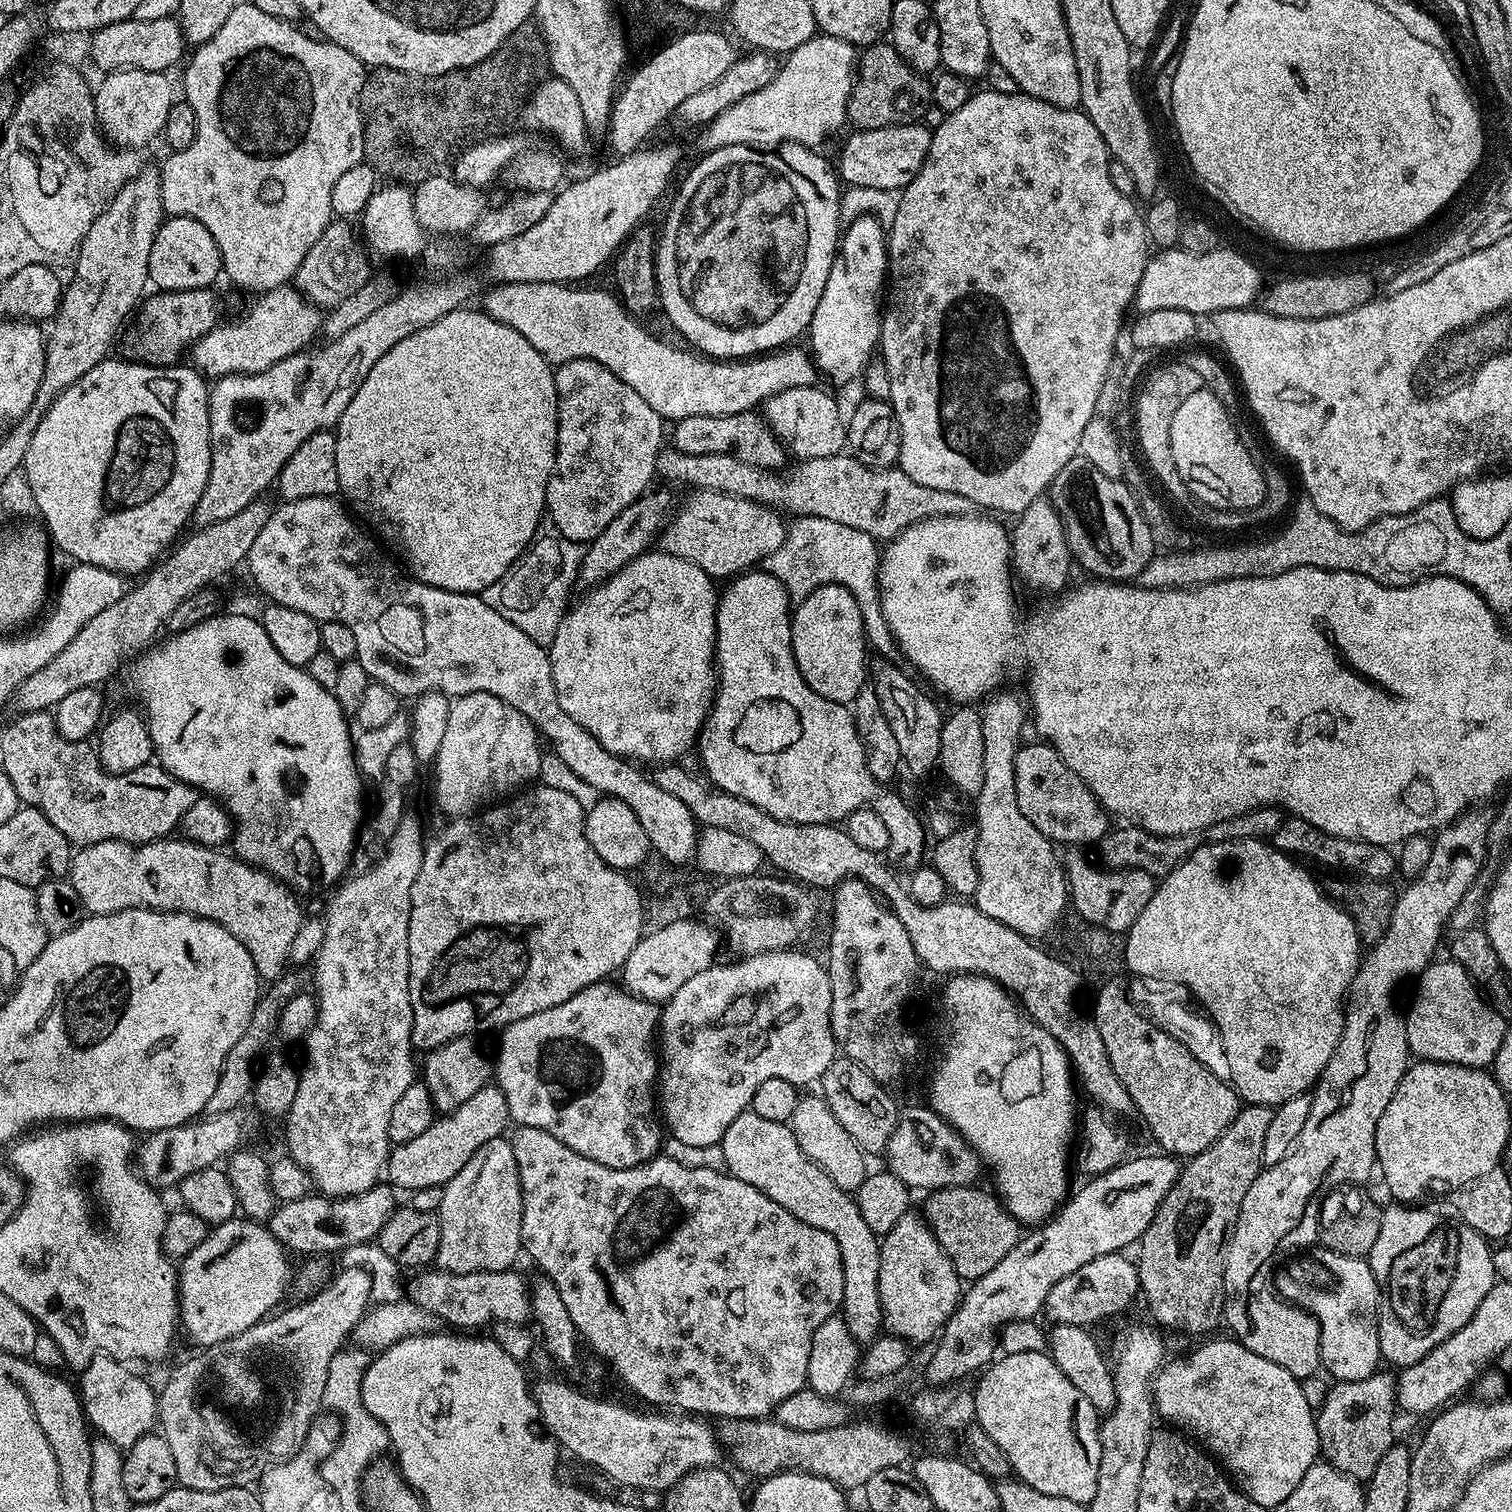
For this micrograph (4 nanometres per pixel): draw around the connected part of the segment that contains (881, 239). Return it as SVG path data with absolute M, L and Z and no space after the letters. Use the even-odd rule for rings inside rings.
M861 218L849 223L843 229L836 257L830 266L830 278L826 278L826 290L822 290L822 298L818 298L818 306L806 333L807 339L812 339L810 355L817 369L823 375L825 372L836 384L859 381L864 375L865 366L877 351L882 319L882 293L886 288L887 270L888 242L885 229L872 218Z

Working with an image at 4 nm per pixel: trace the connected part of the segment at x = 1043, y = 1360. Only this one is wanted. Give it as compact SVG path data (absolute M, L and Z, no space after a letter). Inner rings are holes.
M1047 1351L1001 1355L979 1373L978 1379L975 1423L1002 1446L1002 1454L1010 1458L1010 1466L1018 1479L1034 1490L1042 1490L1042 1494L1070 1498L1070 1502L1085 1506L1091 1504L1094 1490L1098 1490L1098 1466L1102 1462L1102 1420L1090 1398L1058 1370Z

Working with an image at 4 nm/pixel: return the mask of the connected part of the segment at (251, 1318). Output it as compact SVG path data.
M233 1218L215 1225L215 1227L209 1231L208 1236L204 1238L202 1242L198 1242L198 1246L194 1246L194 1250L190 1250L190 1254L186 1254L183 1260L179 1261L178 1264L178 1302L181 1306L180 1324L183 1333L185 1330L194 1343L200 1344L196 1346L205 1349L209 1348L211 1344L226 1342L226 1338L234 1338L234 1334L242 1334L242 1330L250 1330L250 1326L254 1326L259 1320L265 1319L265 1317L277 1307L275 1304L283 1298L284 1291L288 1288L288 1280L290 1284L290 1277L294 1272L294 1268L288 1265L288 1259L290 1259L290 1253L288 1249L285 1248L284 1243L278 1238L274 1238L272 1231L259 1220Z

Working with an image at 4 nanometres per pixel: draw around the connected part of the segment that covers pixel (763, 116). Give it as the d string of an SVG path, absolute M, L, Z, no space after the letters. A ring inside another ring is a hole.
M817 34L812 36L806 42L802 42L802 46L798 46L793 52L787 53L783 57L782 63L779 65L776 77L770 81L766 86L762 86L762 90L758 90L754 94L750 94L746 98L742 98L742 102L734 102L734 106L730 106L726 110L722 110L722 114L718 114L718 118L714 118L710 123L703 125L699 129L700 137L697 138L696 144L700 147L701 153L713 152L719 148L725 148L727 144L747 144L750 148L758 148L761 150L767 149L769 146L776 146L772 144L781 144L781 146L787 144L806 144L809 146L820 146L820 143L827 138L831 132L839 130L843 124L846 124L848 120L848 101L852 99L852 85L854 83L854 73L857 71L858 64L858 52L855 47L846 42L842 42L838 38L833 36L826 36L823 34Z

